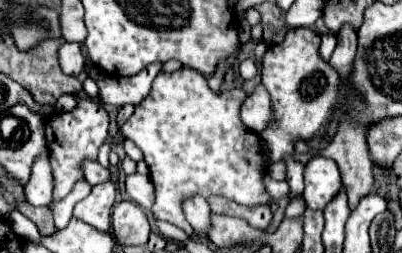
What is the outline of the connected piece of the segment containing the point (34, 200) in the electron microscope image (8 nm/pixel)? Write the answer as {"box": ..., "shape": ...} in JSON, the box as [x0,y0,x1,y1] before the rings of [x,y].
{"box":[25,151,53,205],"shape":[[[43,151],[31,169],[31,177],[25,185],[25,199],[31,205],[49,205],[53,199],[53,171],[49,151]]]}

